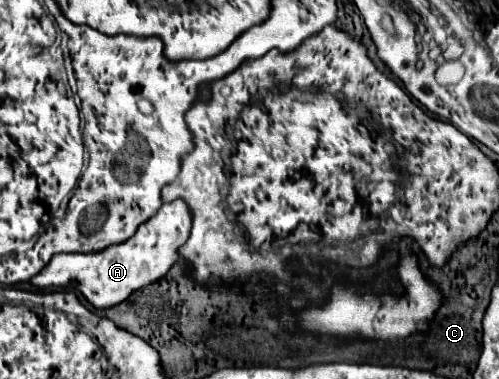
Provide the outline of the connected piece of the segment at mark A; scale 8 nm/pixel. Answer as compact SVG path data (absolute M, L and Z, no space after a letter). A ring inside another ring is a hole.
M173 200L169 204L163 204L161 210L139 226L133 238L129 238L123 244L109 246L103 252L95 254L57 254L51 258L47 268L39 272L39 276L31 278L31 284L37 288L69 288L79 290L89 304L95 308L111 308L115 304L121 304L131 296L131 292L153 284L155 280L161 280L167 270L177 262L177 248L179 244L185 244L189 238L191 228L191 214L183 200Z

